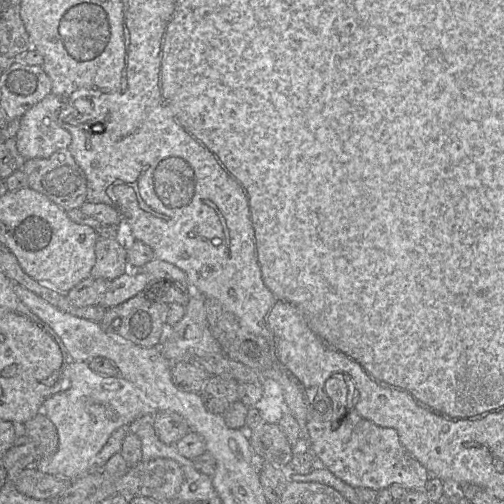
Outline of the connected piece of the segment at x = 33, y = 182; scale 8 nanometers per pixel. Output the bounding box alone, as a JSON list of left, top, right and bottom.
[23,148,87,212]

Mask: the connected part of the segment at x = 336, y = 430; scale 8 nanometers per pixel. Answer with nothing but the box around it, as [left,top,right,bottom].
[307,372,430,492]

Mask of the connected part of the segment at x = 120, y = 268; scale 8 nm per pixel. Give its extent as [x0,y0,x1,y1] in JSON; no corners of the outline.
[91,237,130,280]

